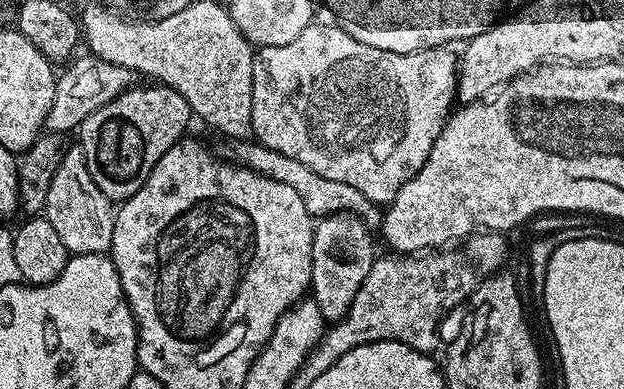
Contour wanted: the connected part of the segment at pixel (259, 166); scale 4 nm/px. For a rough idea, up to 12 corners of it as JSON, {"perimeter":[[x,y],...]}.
{"perimeter":[[255,139],[235,164],[286,183],[313,219],[352,213],[369,227],[381,206],[362,191],[310,171]]}

